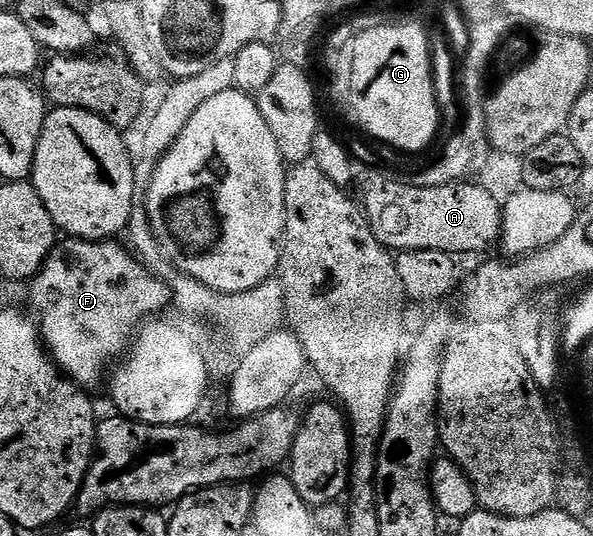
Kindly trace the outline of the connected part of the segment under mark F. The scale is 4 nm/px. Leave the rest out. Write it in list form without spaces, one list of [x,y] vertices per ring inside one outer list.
[[[67,237],[62,241],[55,245],[42,269],[29,283],[29,309],[36,315],[43,343],[53,358],[54,365],[79,386],[91,388],[90,386],[101,384],[106,365],[117,354],[122,356],[127,353],[135,331],[147,320],[161,315],[158,313],[166,305],[169,307],[172,299],[170,290],[161,277],[157,273],[153,274],[150,271],[153,269],[147,263],[138,261],[123,243],[123,247],[118,243],[118,240],[87,242],[84,238]]]

